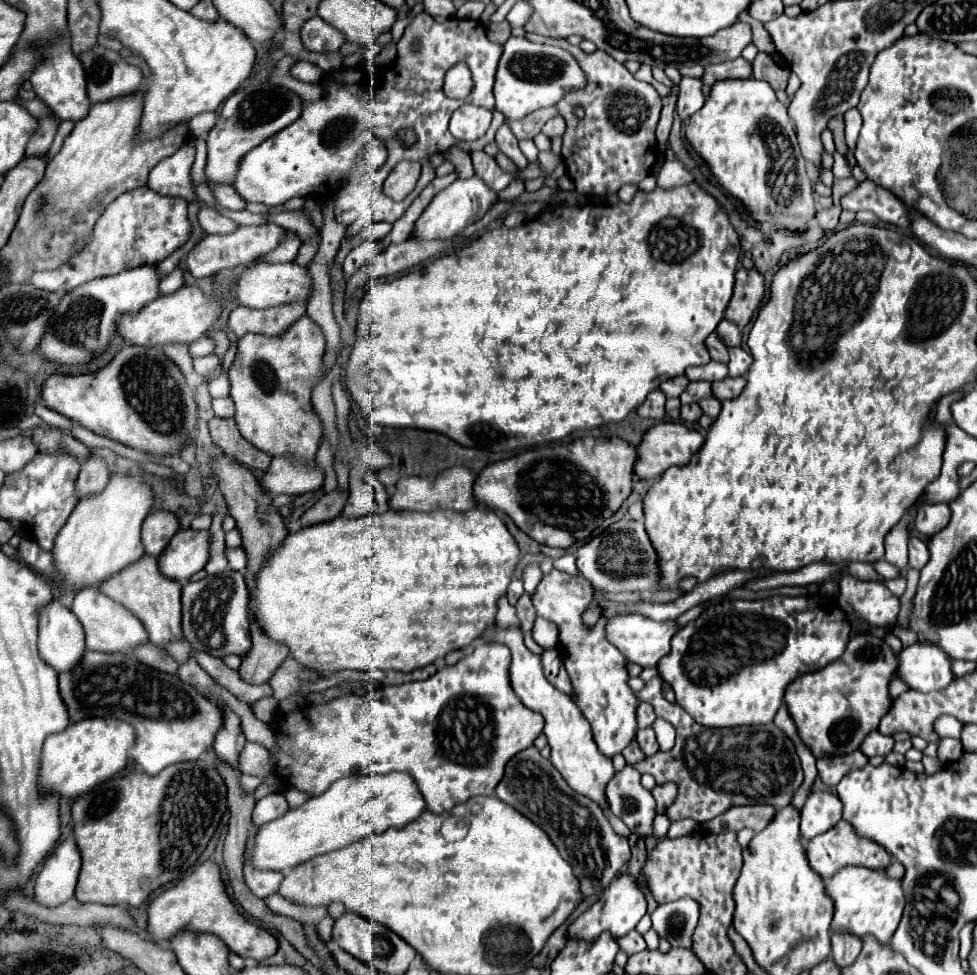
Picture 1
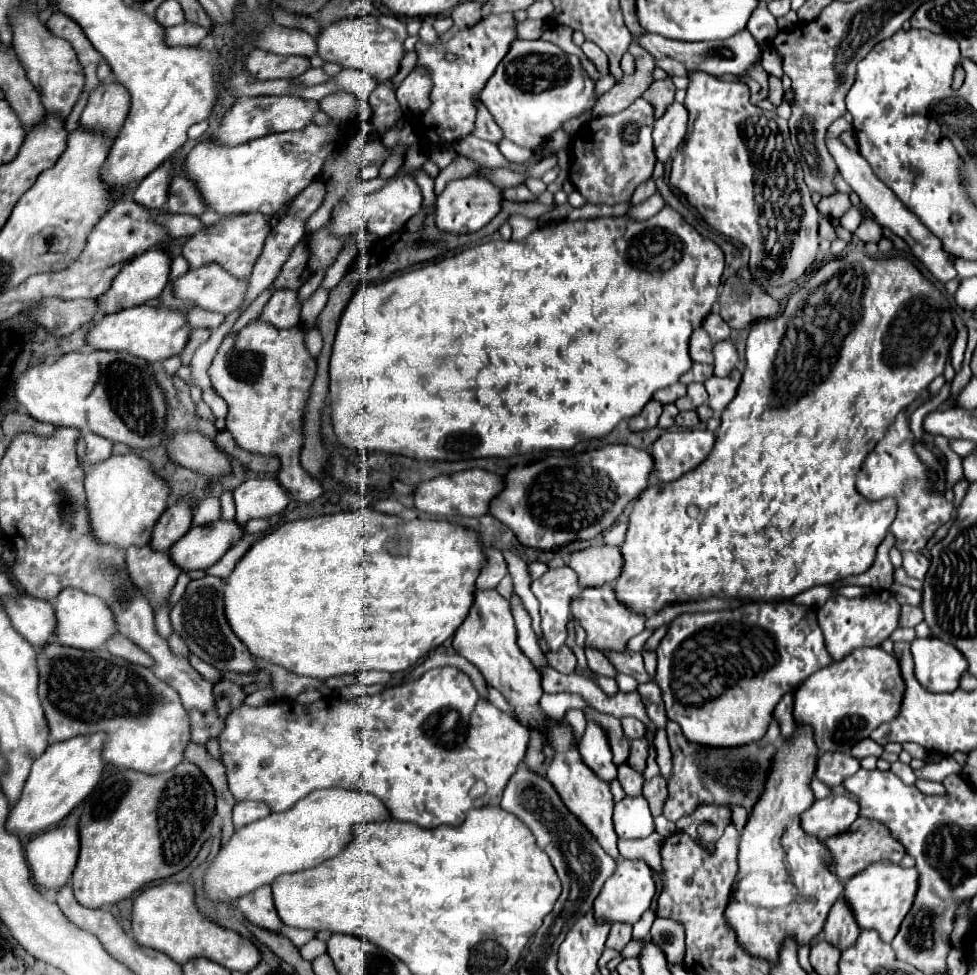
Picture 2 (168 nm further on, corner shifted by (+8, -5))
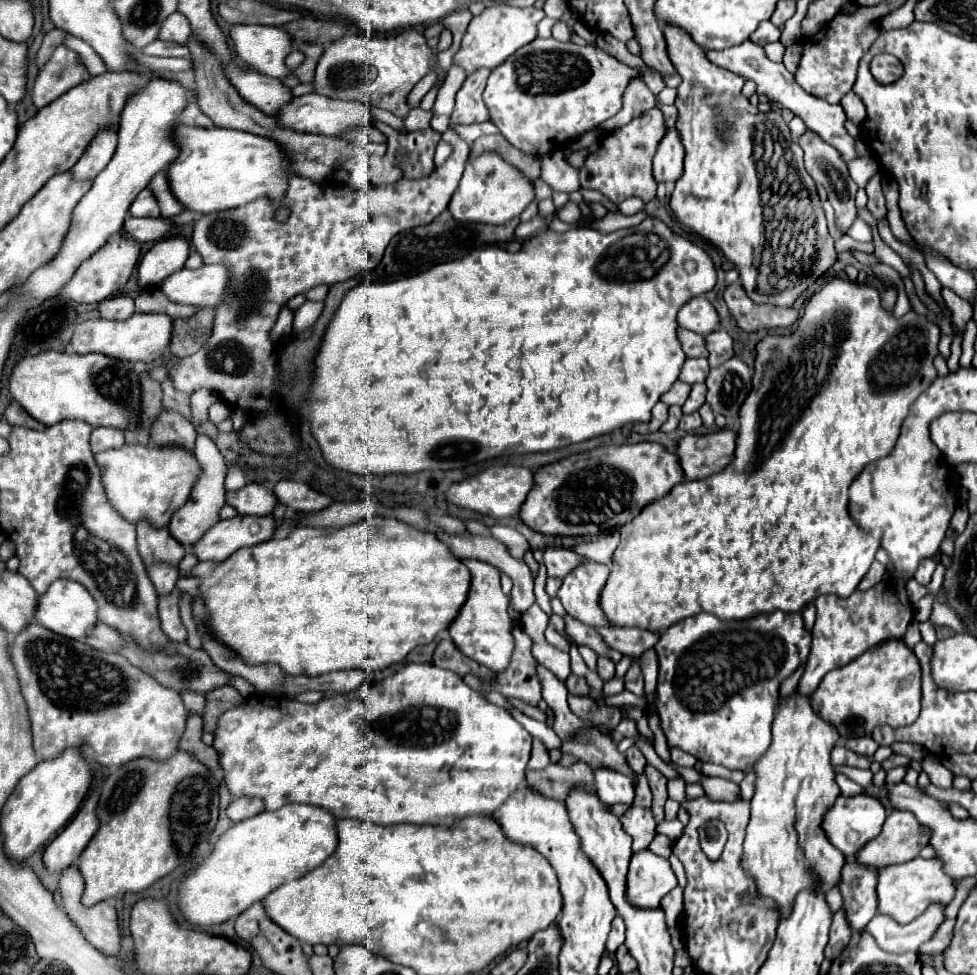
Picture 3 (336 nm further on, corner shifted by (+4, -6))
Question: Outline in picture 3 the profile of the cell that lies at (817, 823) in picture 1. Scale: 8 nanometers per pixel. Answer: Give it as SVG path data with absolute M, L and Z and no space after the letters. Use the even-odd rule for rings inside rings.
M857 794L857 796L839 796L831 808L827 808L821 828L825 830L829 842L839 848L845 856L853 856L865 842L869 842L873 836L881 832L881 826L885 822L887 814L881 802L869 794Z

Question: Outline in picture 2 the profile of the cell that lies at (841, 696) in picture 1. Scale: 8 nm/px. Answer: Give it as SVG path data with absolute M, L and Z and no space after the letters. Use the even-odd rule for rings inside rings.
M865 647L805 679L795 691L793 717L797 723L807 723L815 729L815 743L821 753L849 751L881 723L897 717L903 691L905 683L895 655L885 653L881 647Z

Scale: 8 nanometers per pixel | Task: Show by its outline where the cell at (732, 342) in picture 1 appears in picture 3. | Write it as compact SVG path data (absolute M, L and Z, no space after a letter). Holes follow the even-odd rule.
M705 296L689 300L689 304L685 304L679 310L677 318L679 318L681 328L689 328L701 336L707 336L721 326L721 320L719 320L713 304Z

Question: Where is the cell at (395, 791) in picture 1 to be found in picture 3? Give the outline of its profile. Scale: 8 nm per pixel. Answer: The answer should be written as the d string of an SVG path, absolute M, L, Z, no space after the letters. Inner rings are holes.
M285 804L275 812L261 812L253 818L233 824L215 844L213 852L195 868L183 882L179 892L179 908L191 924L211 926L229 918L237 918L253 902L263 900L277 886L301 878L303 874L321 866L337 848L337 818L321 806L313 804Z

